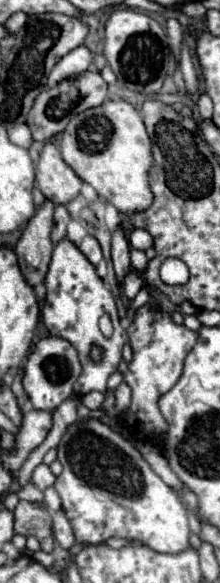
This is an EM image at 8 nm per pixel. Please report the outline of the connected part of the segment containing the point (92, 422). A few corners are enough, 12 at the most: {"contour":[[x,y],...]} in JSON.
{"contour":[[74,422],[54,488],[78,544],[188,548],[182,502],[112,426]]}

